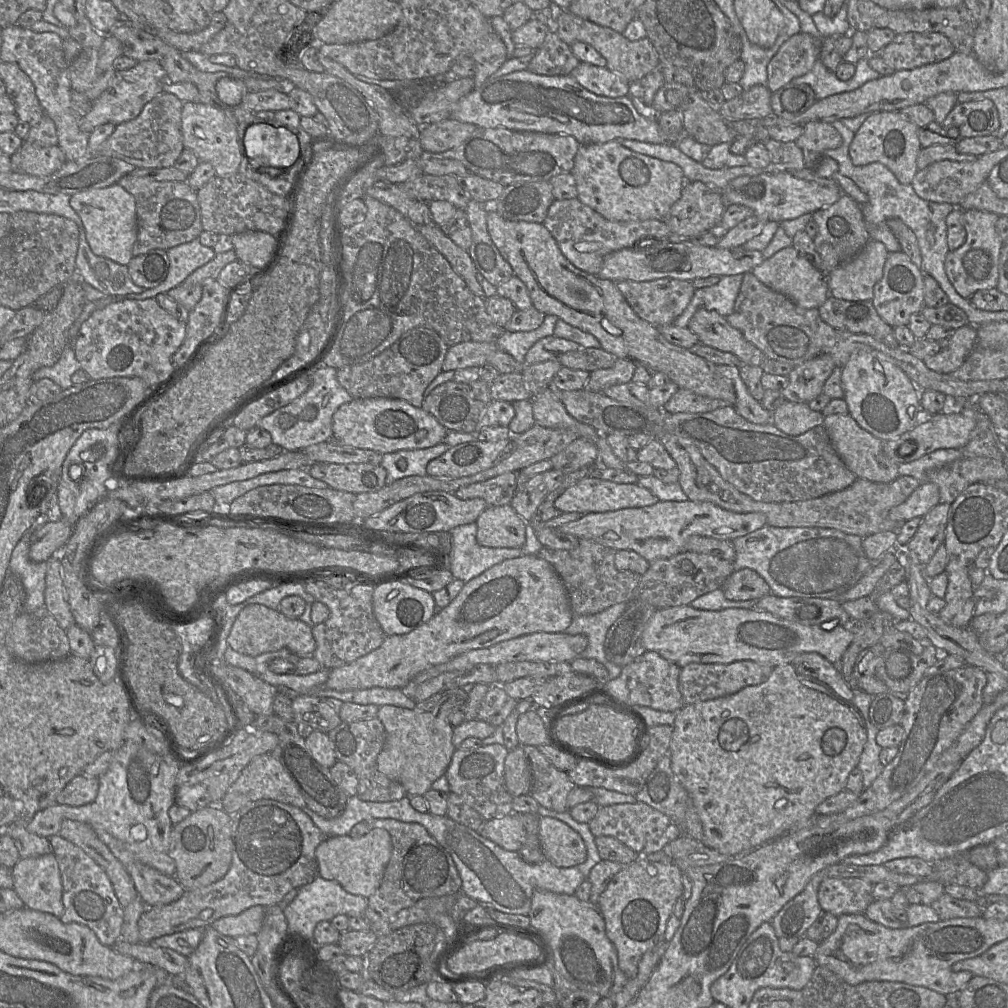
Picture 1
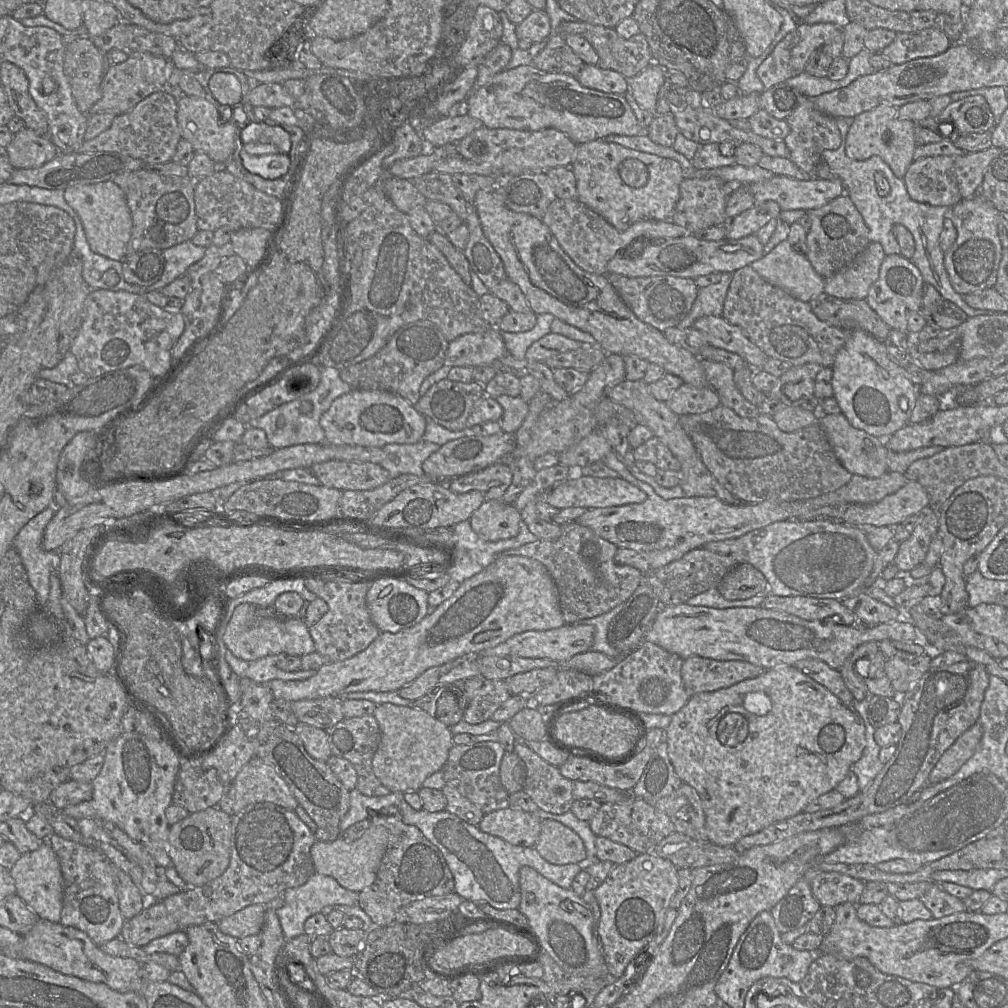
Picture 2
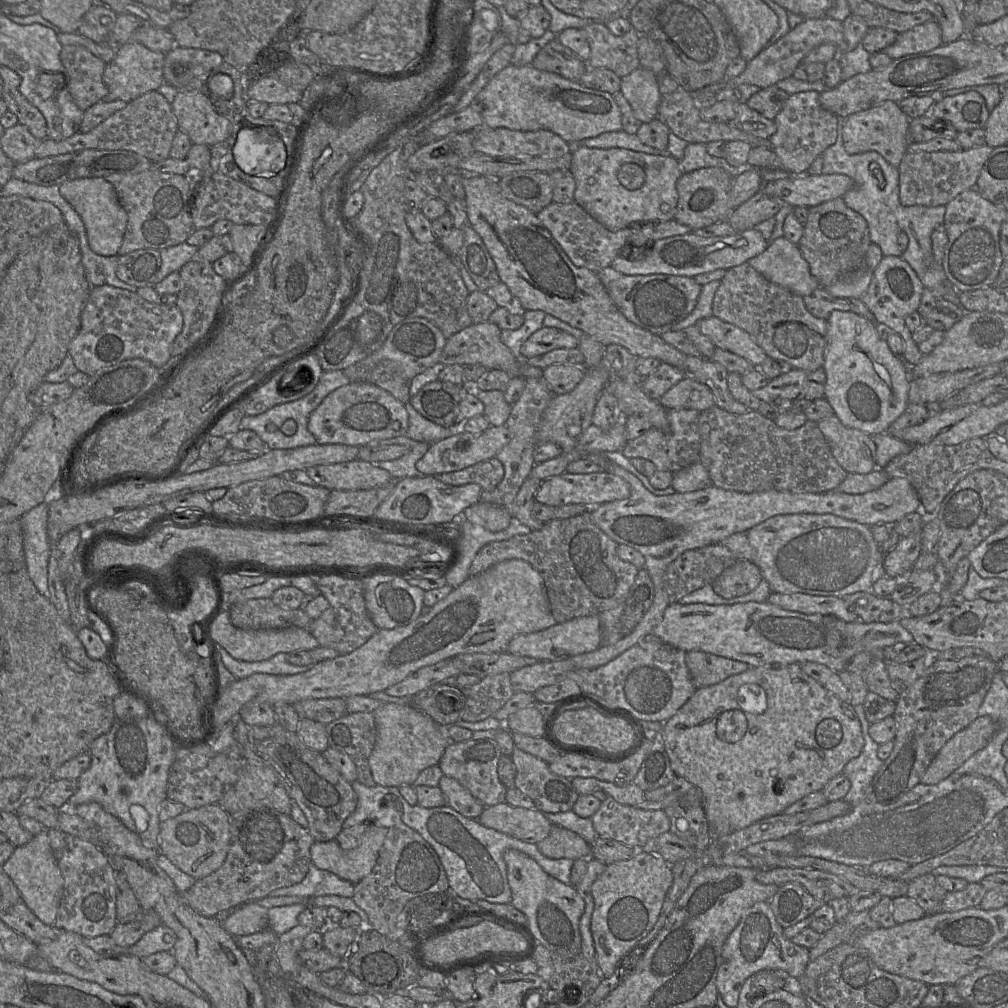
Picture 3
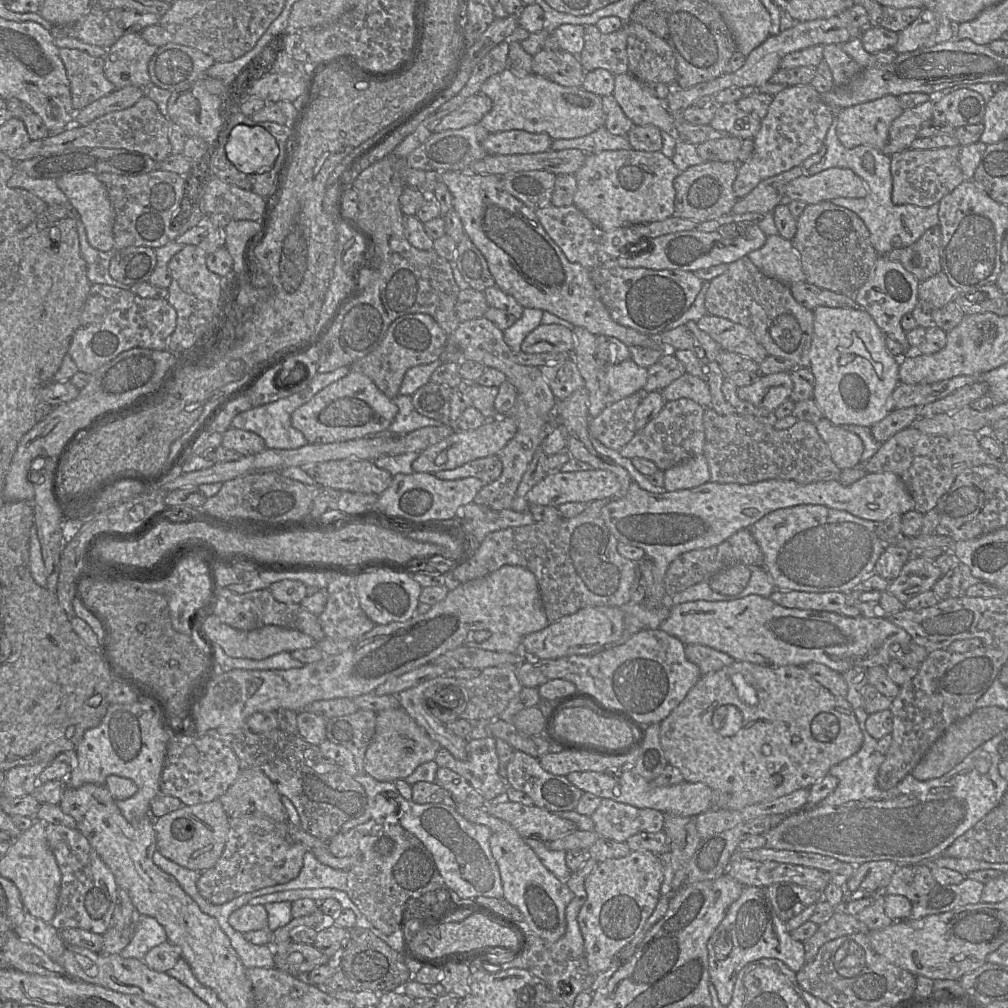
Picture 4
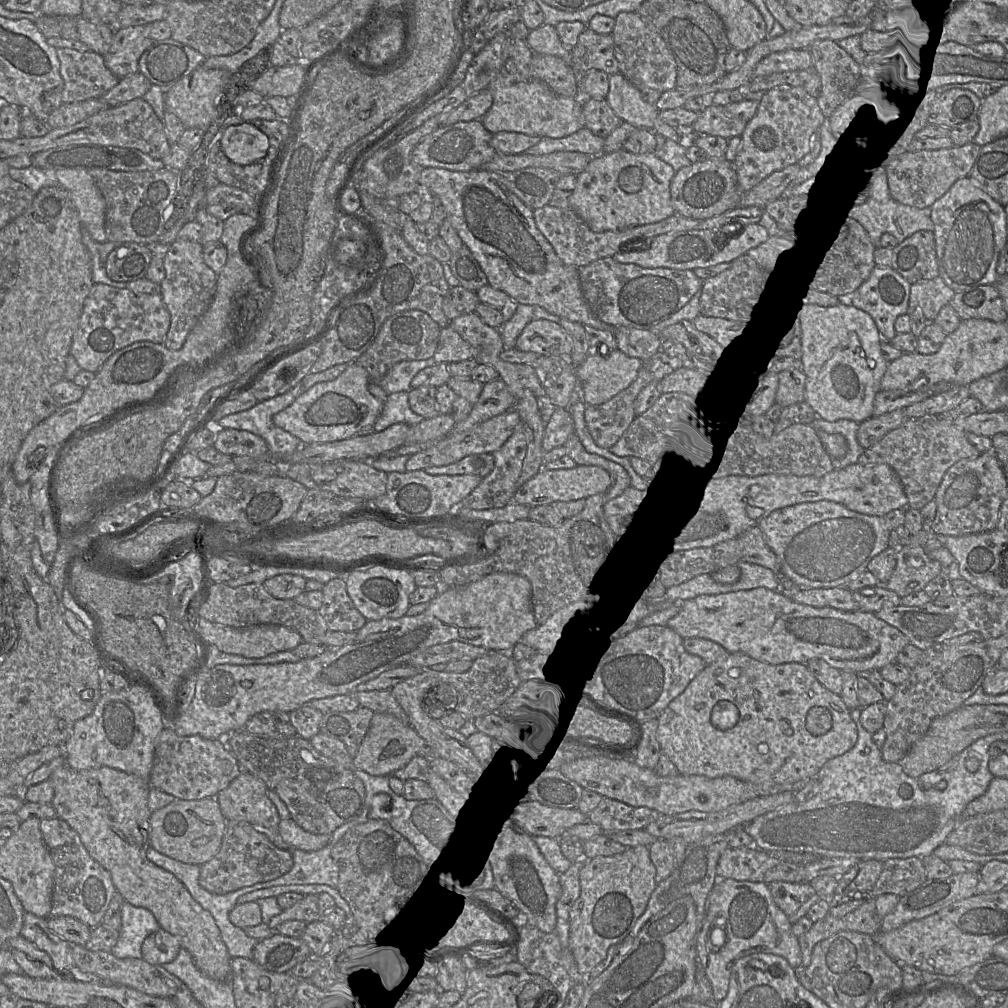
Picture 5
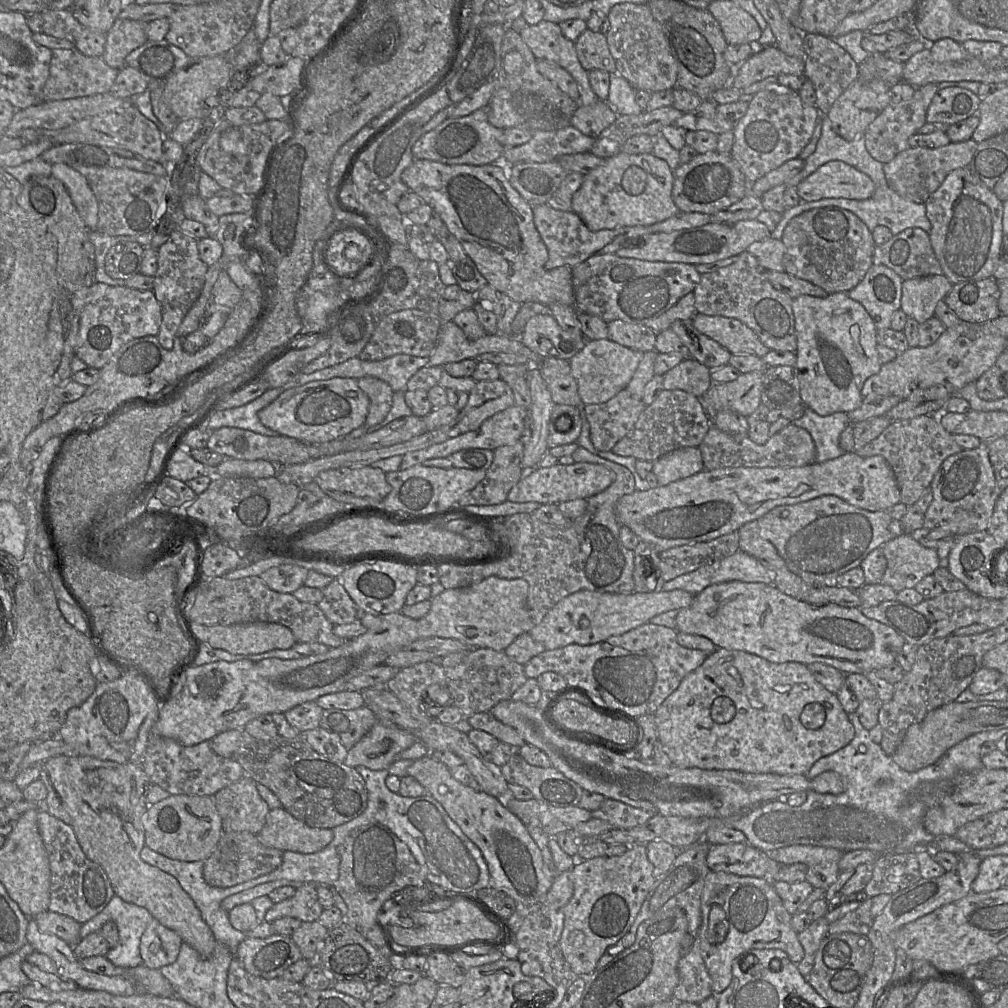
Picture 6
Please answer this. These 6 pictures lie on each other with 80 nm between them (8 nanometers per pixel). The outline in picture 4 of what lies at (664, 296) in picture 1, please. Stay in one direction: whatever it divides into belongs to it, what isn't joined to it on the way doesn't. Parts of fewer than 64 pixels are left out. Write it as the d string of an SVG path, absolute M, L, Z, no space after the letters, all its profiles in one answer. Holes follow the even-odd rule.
M616 261L591 269L590 277L615 322L655 337L677 327L674 322L694 303L703 282L689 271L622 268Z

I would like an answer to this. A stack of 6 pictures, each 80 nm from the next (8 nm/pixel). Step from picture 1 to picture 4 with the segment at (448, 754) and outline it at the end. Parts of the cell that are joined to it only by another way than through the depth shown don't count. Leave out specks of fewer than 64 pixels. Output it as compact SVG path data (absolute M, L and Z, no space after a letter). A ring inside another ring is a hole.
M402 708L377 712L374 736L366 750L365 773L381 782L404 780L421 764L434 760L440 745Z

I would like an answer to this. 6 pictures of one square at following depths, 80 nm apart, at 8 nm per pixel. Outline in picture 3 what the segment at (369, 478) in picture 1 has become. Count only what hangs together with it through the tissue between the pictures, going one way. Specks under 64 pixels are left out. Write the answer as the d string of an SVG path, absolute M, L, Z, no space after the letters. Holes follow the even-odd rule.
M360 459L312 466L306 469L306 473L318 486L330 491L372 489L393 479L387 470Z

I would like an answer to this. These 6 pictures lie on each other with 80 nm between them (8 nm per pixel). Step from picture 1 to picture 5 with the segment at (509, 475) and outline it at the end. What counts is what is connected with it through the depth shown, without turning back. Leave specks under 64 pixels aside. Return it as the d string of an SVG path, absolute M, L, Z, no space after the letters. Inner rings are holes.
M492 453L468 455L461 460L444 466L433 466L423 469L431 475L464 475L473 474L486 477L494 468Z

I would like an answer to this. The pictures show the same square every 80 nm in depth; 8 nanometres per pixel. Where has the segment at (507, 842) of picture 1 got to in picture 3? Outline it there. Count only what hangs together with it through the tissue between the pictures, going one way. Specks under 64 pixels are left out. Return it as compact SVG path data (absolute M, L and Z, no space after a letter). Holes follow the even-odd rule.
M507 802L485 807L478 821L485 827L532 844L545 839L553 827L538 809L512 806Z

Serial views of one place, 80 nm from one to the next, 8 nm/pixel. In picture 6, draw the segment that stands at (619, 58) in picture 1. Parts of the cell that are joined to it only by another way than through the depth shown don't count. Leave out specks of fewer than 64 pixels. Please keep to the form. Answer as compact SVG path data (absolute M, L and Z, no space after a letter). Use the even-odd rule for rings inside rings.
M586 29L575 42L579 61L587 71L599 69L608 73L617 73L606 35Z

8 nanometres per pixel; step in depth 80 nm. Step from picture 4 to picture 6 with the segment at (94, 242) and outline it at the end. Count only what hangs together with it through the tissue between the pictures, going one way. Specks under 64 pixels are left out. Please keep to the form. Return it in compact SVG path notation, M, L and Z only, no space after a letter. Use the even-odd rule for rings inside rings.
M64 163L52 165L52 176L65 185L74 206L87 228L89 230L97 230L98 202L87 179Z

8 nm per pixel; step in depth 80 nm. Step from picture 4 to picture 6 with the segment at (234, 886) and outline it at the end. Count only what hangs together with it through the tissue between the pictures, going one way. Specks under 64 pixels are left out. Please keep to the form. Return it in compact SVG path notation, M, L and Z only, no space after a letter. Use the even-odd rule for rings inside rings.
M250 832L223 833L212 855L204 861L203 878L213 887L231 887L274 871L281 865L282 857L283 851L264 846Z

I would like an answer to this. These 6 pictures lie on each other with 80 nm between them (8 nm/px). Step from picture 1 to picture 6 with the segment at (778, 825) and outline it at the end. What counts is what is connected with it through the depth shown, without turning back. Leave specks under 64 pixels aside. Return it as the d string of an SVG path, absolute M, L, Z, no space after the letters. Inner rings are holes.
M717 647L699 667L682 679L678 688L656 710L654 718L657 726L657 739L661 742L662 748L670 758L672 764L679 768L736 770L743 773L774 773L779 775L807 775L816 761L847 746L855 737L854 726L849 719L849 714L842 707L838 696L820 684L807 665L798 662L778 664L746 651Z

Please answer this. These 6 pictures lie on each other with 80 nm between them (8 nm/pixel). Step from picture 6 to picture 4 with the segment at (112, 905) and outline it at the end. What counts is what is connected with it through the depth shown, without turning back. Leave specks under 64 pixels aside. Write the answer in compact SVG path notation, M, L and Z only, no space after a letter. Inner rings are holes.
M136 914L133 924L132 939L119 953L121 957L143 960L150 949L167 941L165 929L153 917Z

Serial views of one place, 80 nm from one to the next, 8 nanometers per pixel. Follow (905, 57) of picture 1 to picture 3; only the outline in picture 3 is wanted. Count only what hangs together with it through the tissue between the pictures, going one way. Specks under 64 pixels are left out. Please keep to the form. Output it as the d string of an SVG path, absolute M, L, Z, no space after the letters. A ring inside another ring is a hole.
M936 20L898 33L896 41L883 51L892 59L933 50L943 44L941 28Z

